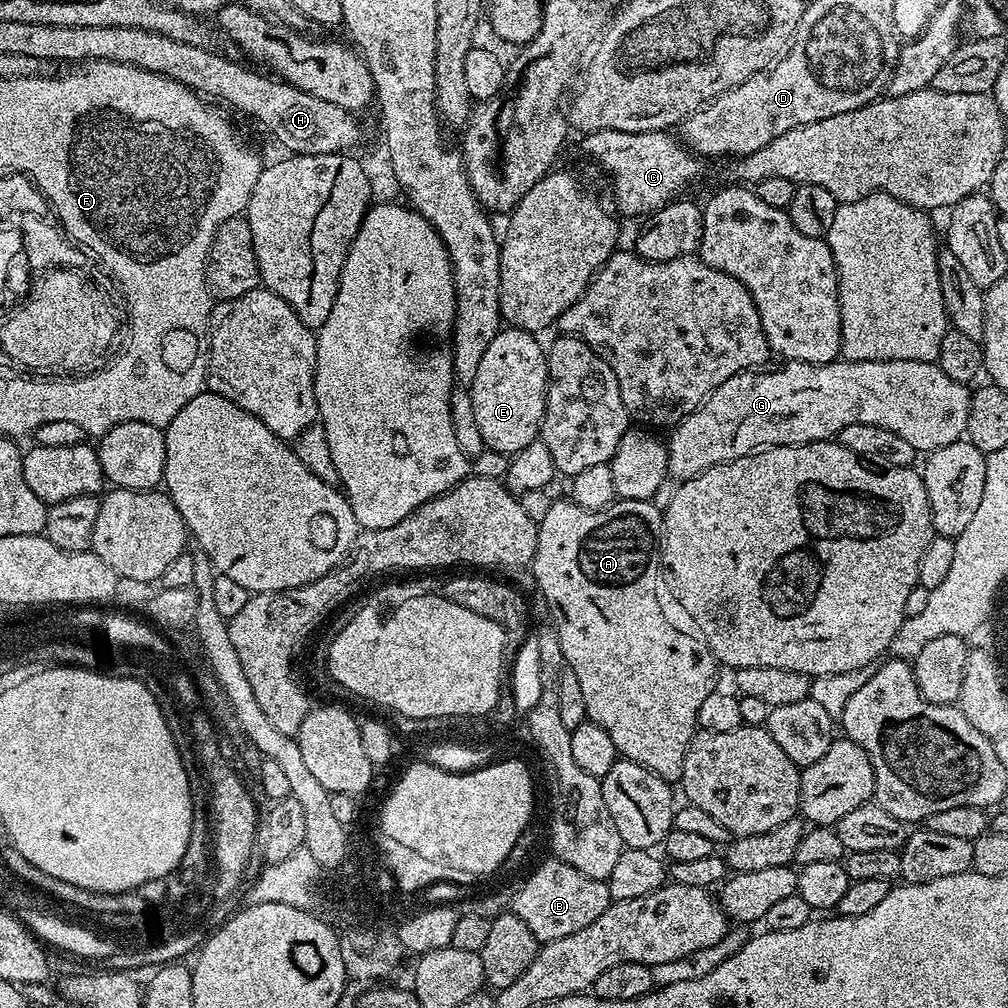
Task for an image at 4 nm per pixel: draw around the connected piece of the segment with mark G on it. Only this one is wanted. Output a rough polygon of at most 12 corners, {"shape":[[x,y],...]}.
{"shape":[[936,362],[739,372],[671,429],[692,480],[757,450],[882,426],[929,454],[972,397]]}

